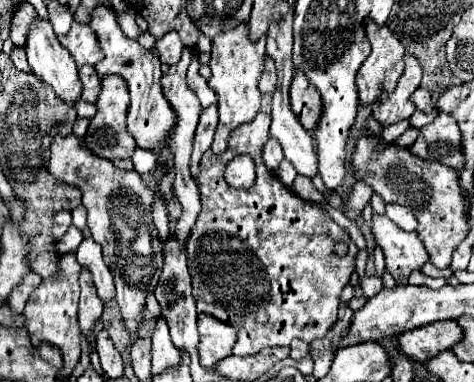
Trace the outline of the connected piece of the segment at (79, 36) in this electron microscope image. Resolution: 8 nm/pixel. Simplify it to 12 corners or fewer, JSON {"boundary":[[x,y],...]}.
{"boundary":[[73,21],[59,43],[77,67],[103,59],[95,33]]}

